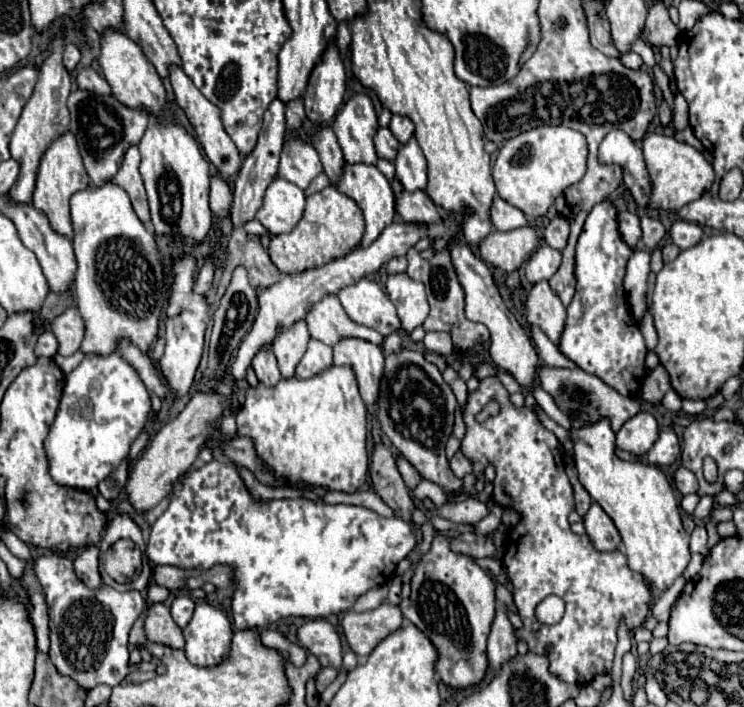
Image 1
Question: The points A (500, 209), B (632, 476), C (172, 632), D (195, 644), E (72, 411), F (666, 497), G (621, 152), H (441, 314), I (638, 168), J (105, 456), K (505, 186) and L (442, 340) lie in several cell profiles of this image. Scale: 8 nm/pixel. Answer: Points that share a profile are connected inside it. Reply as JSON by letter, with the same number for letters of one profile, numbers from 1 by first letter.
{"A":1,"B":2,"C":3,"D":4,"E":5,"F":2,"G":6,"H":7,"I":6,"J":5,"K":8,"L":9}

